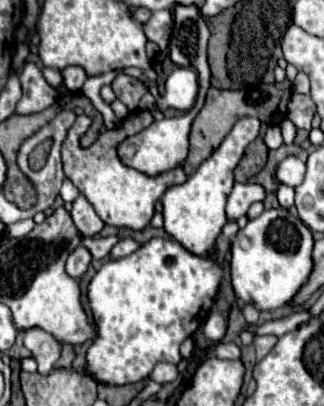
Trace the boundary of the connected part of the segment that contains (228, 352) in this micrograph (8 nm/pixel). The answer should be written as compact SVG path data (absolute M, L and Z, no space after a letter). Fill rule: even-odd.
M221 342L221 344L215 346L215 354L219 358L223 358L223 360L237 360L237 358L241 358L241 348L237 344L233 344L233 342L231 344Z

